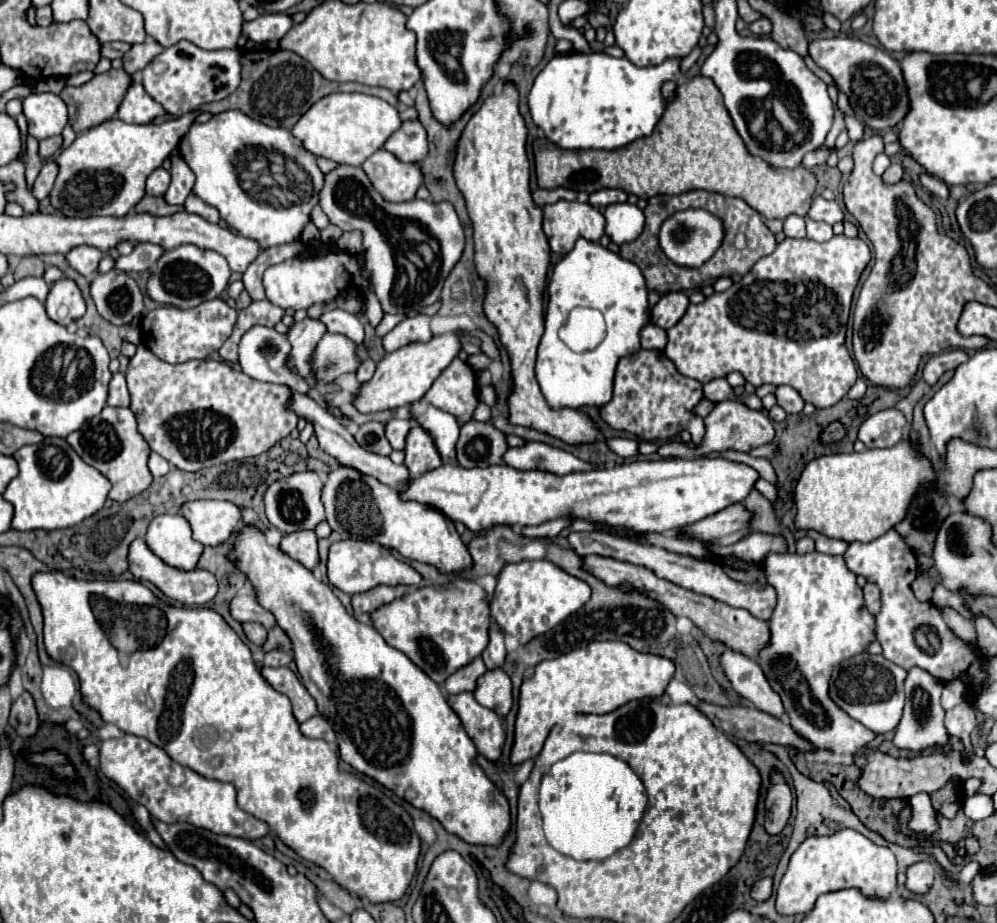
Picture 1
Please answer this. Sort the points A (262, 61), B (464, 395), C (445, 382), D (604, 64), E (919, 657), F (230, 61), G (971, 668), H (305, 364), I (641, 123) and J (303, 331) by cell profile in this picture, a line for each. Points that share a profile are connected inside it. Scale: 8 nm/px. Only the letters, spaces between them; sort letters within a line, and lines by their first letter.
A
B C
D I
E G
F
H J

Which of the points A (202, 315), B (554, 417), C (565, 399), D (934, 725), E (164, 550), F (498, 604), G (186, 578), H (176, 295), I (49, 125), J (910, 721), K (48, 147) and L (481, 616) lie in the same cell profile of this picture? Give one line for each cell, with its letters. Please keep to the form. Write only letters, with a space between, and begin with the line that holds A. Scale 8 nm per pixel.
A
B
C
D J
E
F
G
H
I
K
L

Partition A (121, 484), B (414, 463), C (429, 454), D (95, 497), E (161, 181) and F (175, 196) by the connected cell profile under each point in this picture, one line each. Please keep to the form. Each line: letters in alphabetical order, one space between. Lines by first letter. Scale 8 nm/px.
A
B C
D
E
F

